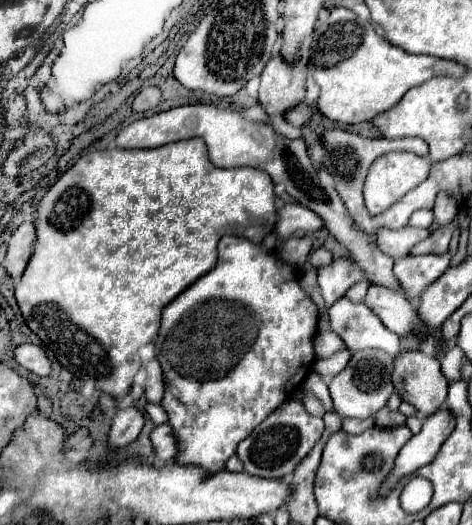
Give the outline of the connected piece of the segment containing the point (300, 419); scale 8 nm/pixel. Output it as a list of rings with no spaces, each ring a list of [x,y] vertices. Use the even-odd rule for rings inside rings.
[[[288,399],[274,411],[262,425],[258,425],[250,437],[246,437],[238,449],[236,455],[244,463],[244,471],[254,477],[284,477],[294,471],[294,467],[308,455],[308,451],[314,447],[314,443],[320,439],[324,431],[324,421],[320,417],[310,415],[304,405],[298,399]]]

